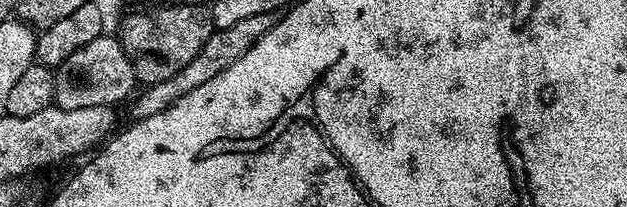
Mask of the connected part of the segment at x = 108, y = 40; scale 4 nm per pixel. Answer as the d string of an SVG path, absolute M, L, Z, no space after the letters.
M104 33L89 41L89 45L77 49L77 53L73 53L73 57L66 59L55 71L54 106L61 109L115 107L136 87L135 70L125 49L114 34Z

